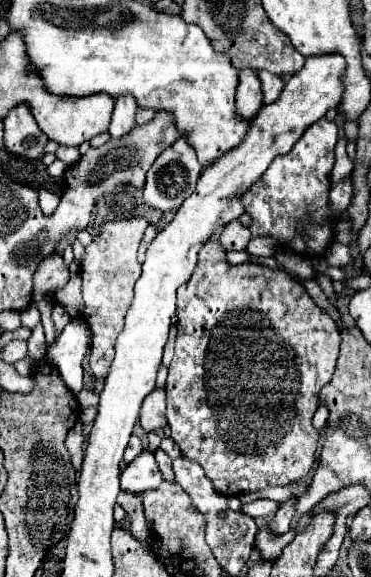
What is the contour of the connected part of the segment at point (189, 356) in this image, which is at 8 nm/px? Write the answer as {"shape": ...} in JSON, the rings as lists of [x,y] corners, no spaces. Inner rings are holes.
{"shape":[[[207,241],[203,249],[199,251],[199,263],[193,271],[193,277],[189,283],[179,287],[177,291],[177,341],[175,341],[175,355],[169,365],[169,377],[167,377],[167,423],[171,427],[171,439],[179,445],[181,455],[199,463],[207,477],[211,479],[213,487],[225,495],[225,497],[239,497],[247,491],[259,491],[265,487],[277,487],[277,485],[289,485],[303,479],[313,461],[315,451],[319,443],[319,433],[311,425],[311,417],[317,409],[317,395],[325,383],[331,381],[335,361],[339,355],[339,329],[335,321],[309,297],[305,287],[297,283],[289,273],[281,269],[269,269],[255,263],[243,263],[243,265],[229,265],[225,259],[225,249],[219,245],[219,241]]]}

